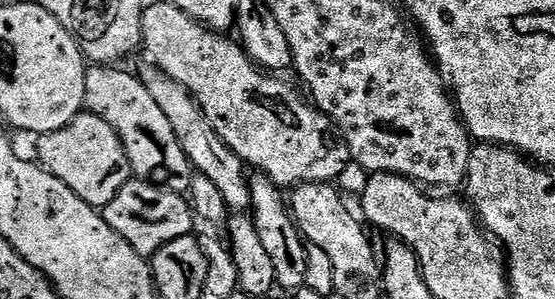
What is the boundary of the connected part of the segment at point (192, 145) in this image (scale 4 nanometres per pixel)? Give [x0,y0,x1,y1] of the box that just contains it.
[140,65,251,213]

